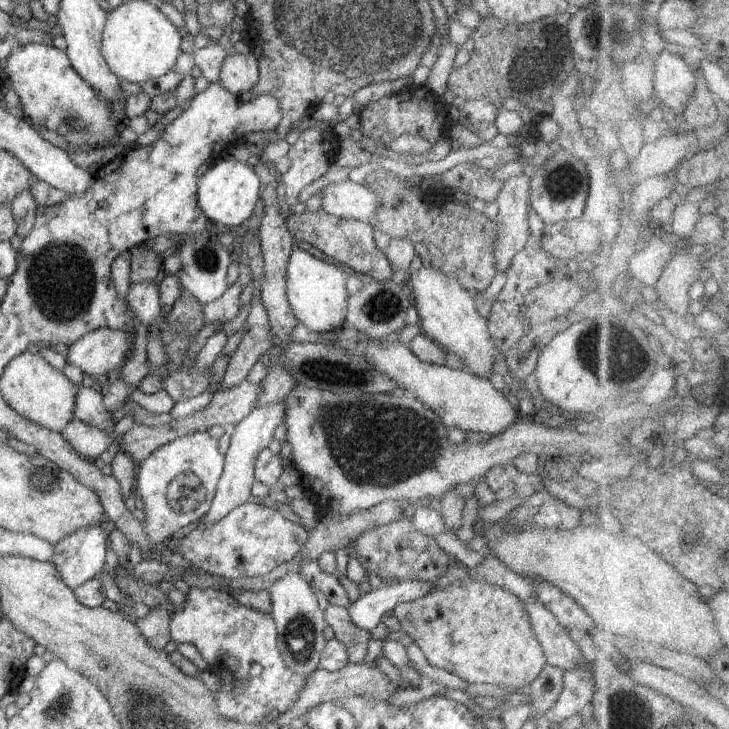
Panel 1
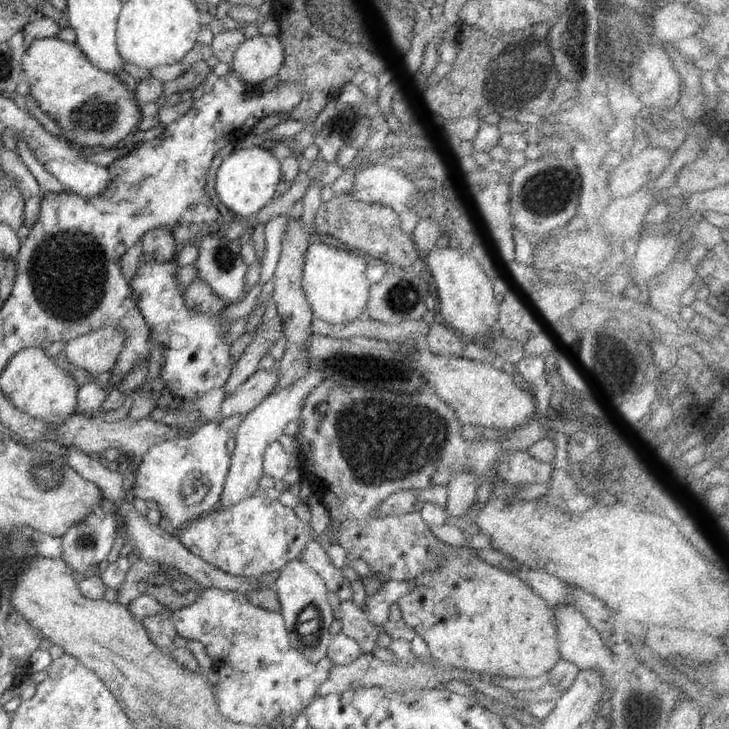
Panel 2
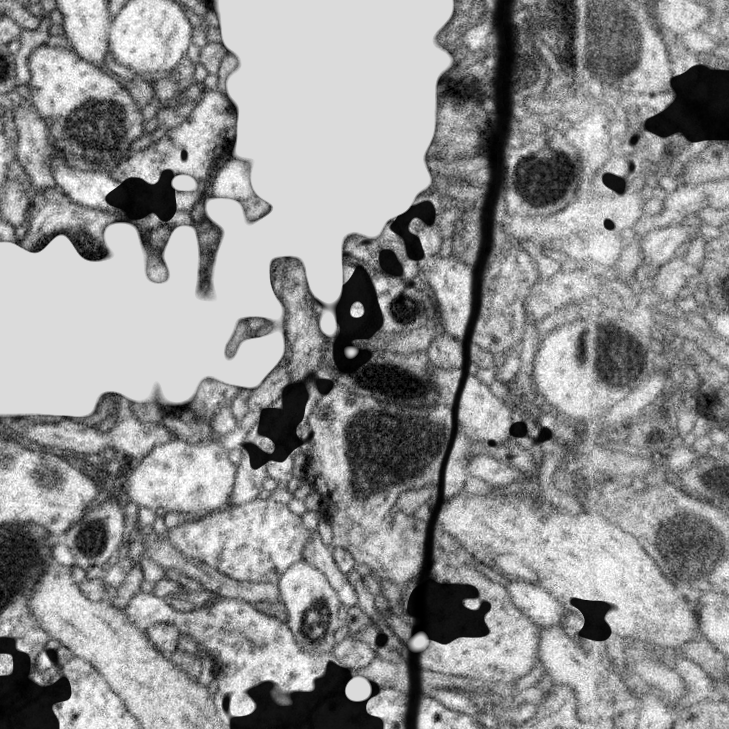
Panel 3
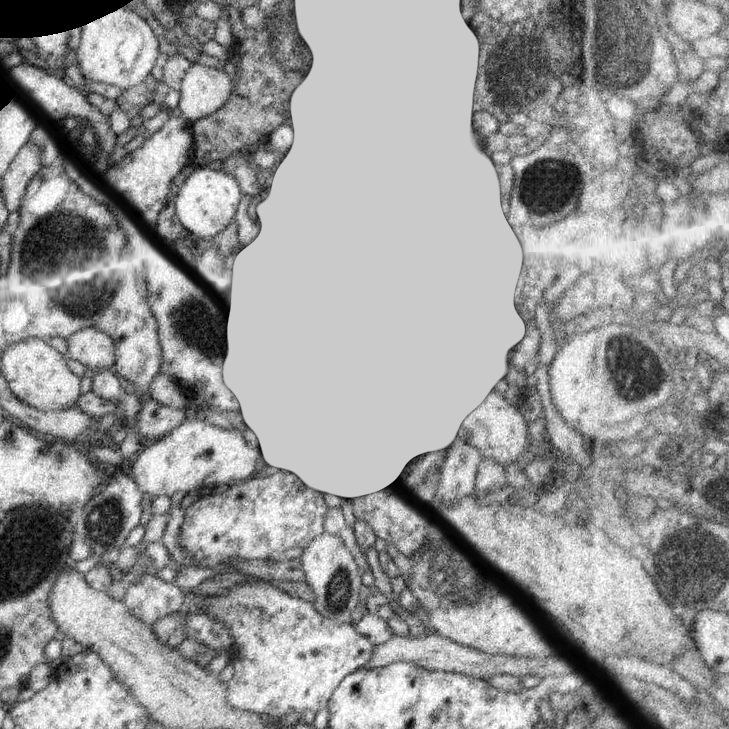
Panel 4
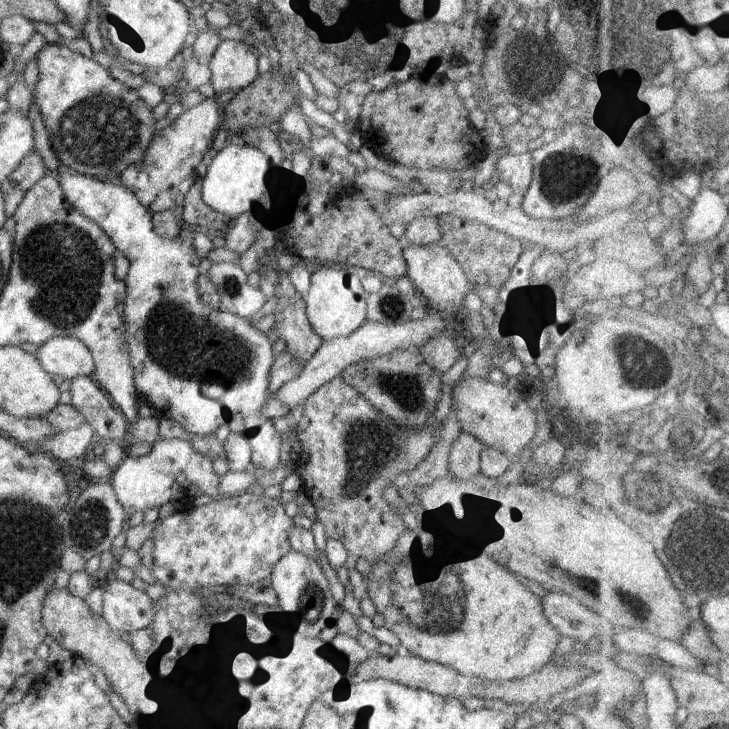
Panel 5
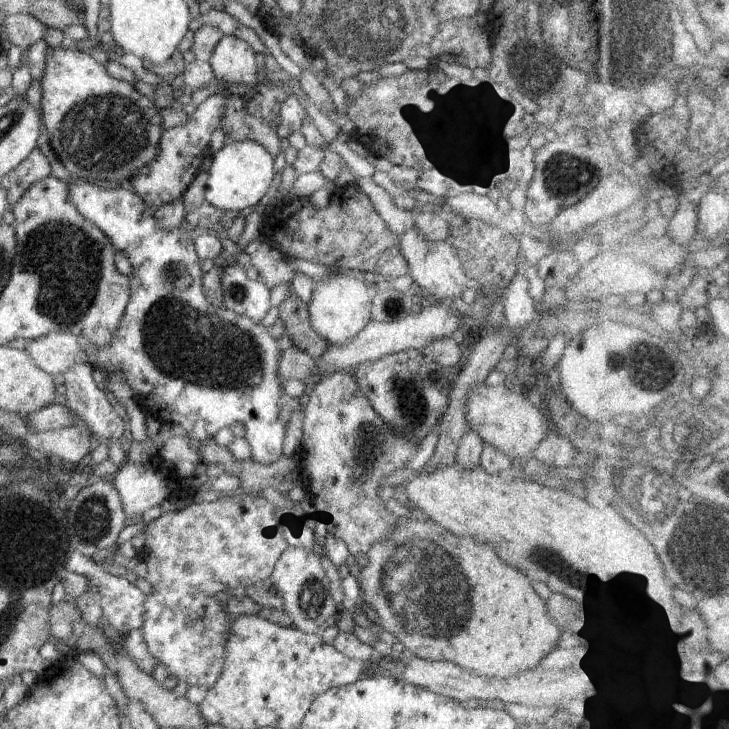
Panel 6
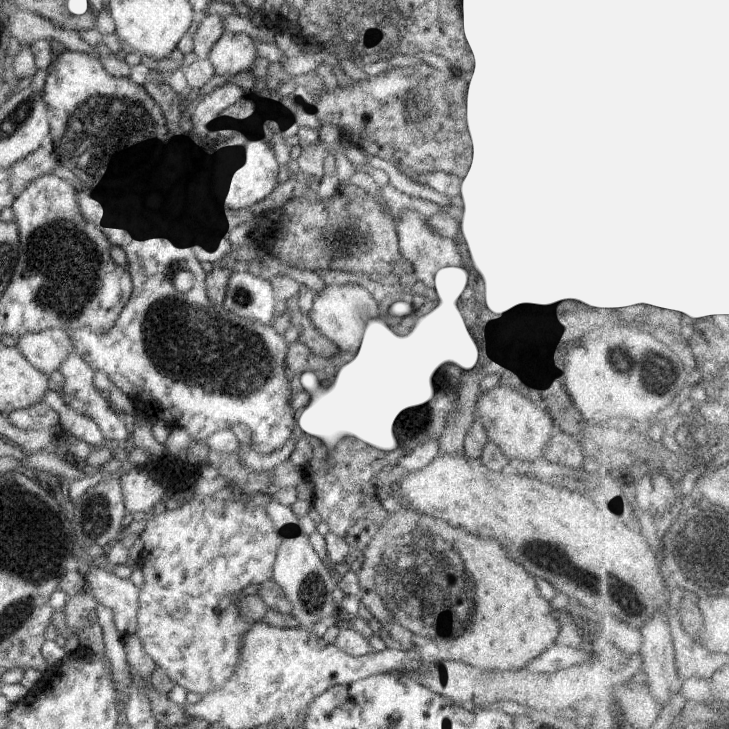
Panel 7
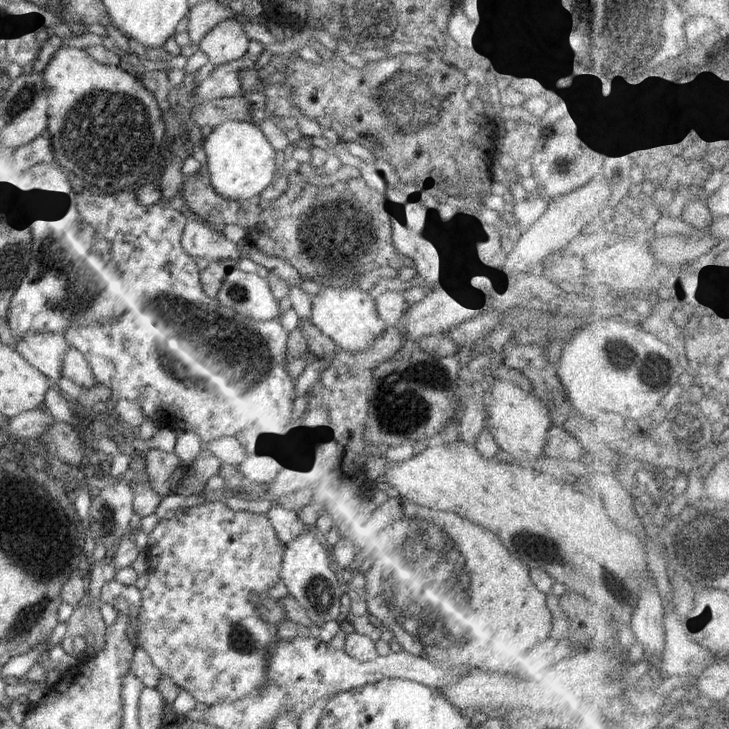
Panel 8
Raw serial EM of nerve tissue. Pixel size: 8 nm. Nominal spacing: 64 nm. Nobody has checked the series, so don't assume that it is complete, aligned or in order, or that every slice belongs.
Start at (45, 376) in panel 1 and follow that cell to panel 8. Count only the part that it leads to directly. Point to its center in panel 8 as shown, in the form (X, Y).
(2, 377)

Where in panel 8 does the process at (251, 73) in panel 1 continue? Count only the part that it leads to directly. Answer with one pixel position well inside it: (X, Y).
(228, 42)

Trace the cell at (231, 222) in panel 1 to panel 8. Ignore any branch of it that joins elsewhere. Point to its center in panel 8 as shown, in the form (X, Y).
(242, 163)

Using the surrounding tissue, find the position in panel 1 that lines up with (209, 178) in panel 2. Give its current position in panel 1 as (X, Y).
(195, 187)

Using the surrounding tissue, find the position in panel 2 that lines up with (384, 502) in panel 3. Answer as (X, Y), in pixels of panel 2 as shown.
(380, 496)

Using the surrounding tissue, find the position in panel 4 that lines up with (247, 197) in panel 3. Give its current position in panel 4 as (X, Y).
(209, 213)

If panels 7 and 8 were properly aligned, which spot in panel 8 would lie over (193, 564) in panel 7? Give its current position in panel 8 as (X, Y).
(200, 570)

